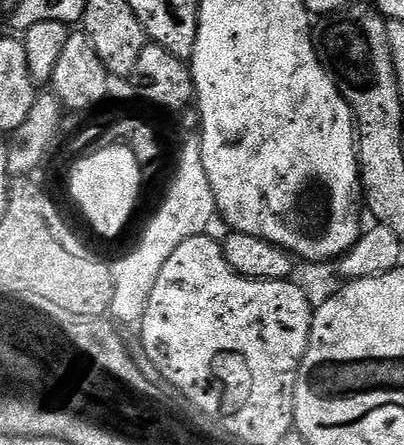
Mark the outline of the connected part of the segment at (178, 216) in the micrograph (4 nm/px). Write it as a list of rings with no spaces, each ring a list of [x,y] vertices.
[[[198,132],[185,136],[176,172],[166,190],[164,200],[147,224],[136,246],[124,257],[111,263],[114,298],[111,299],[111,317],[127,326],[137,325],[146,310],[146,302],[154,290],[166,259],[187,238],[203,235],[217,215],[216,199],[202,161],[202,142]]]

